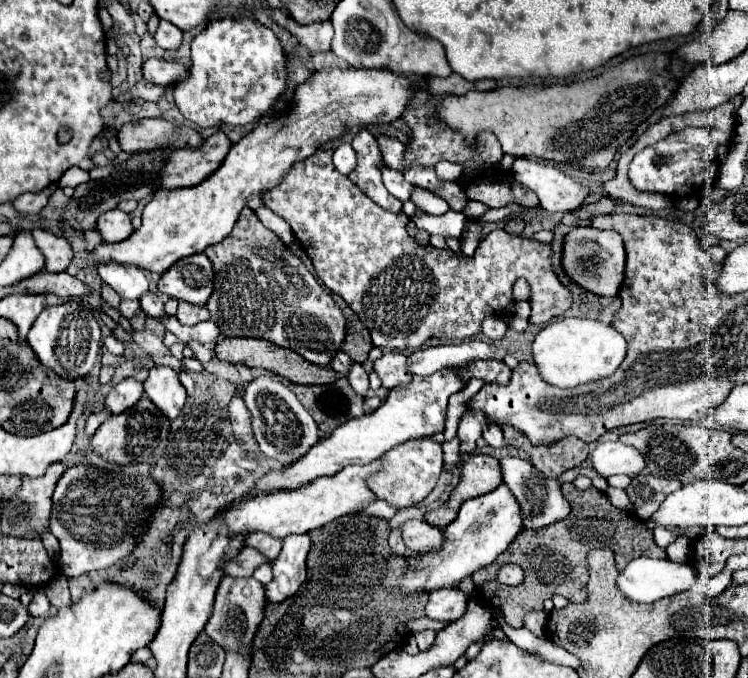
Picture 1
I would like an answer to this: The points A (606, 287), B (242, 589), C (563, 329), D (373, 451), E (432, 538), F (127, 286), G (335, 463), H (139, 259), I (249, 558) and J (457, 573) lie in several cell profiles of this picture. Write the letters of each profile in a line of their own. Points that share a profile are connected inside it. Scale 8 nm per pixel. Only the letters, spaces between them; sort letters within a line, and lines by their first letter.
A
B
C
D G
E
F
H
I
J

